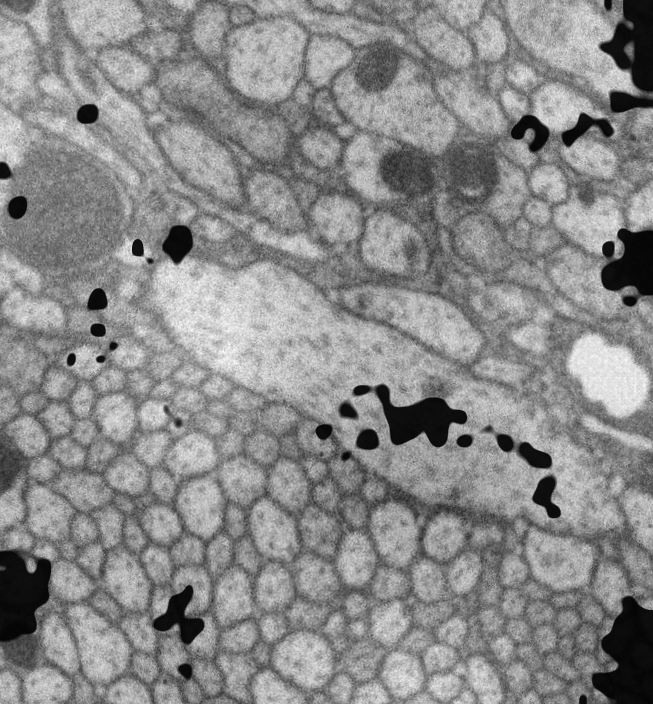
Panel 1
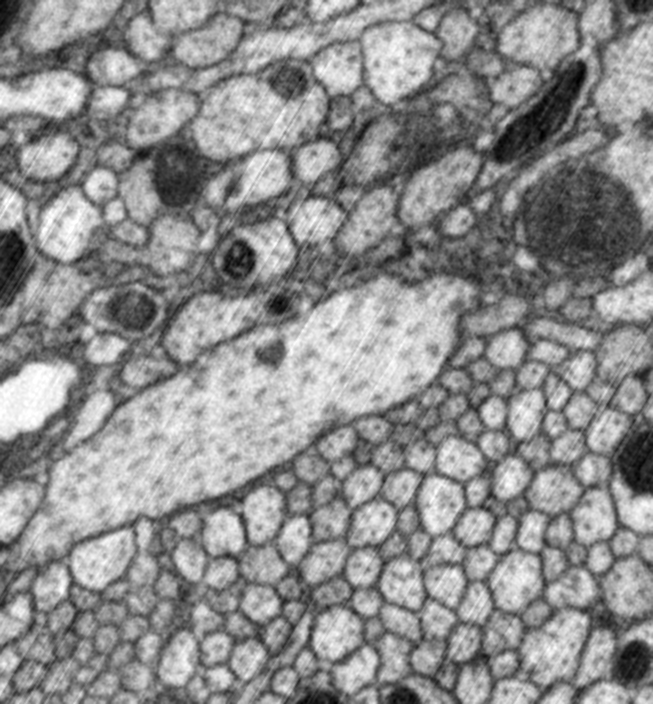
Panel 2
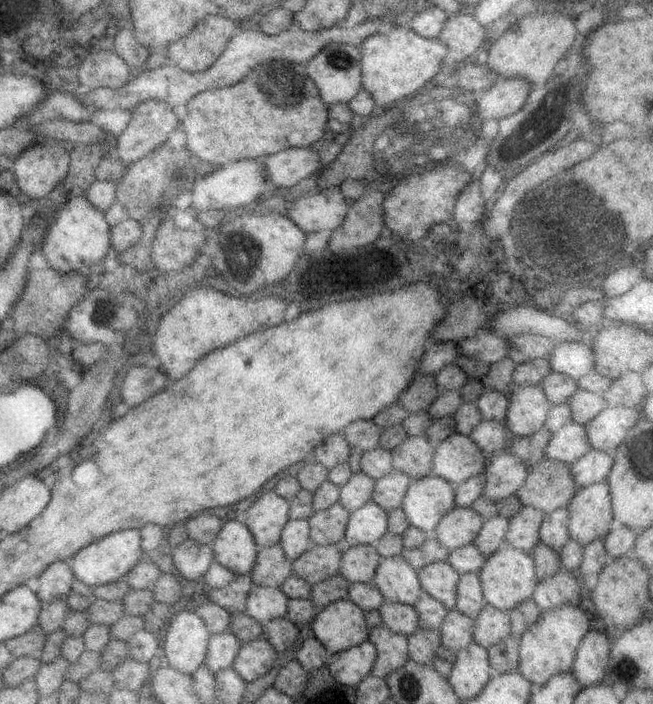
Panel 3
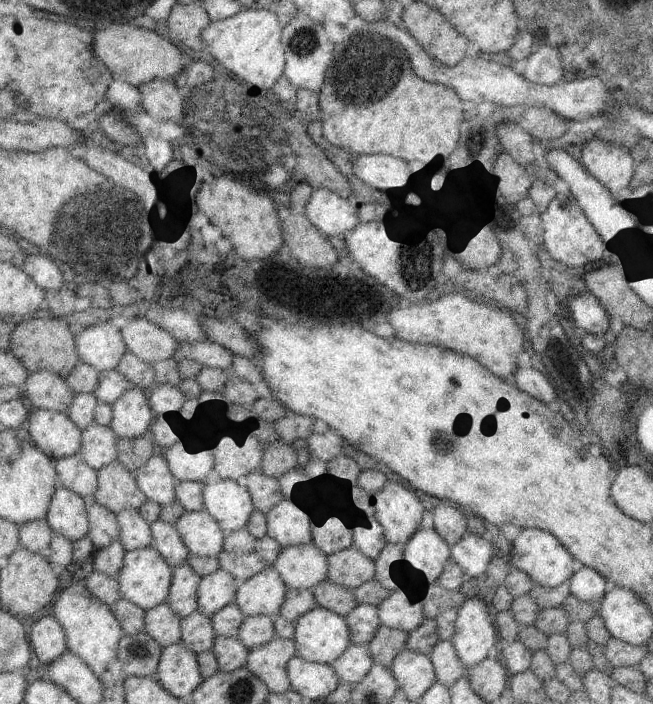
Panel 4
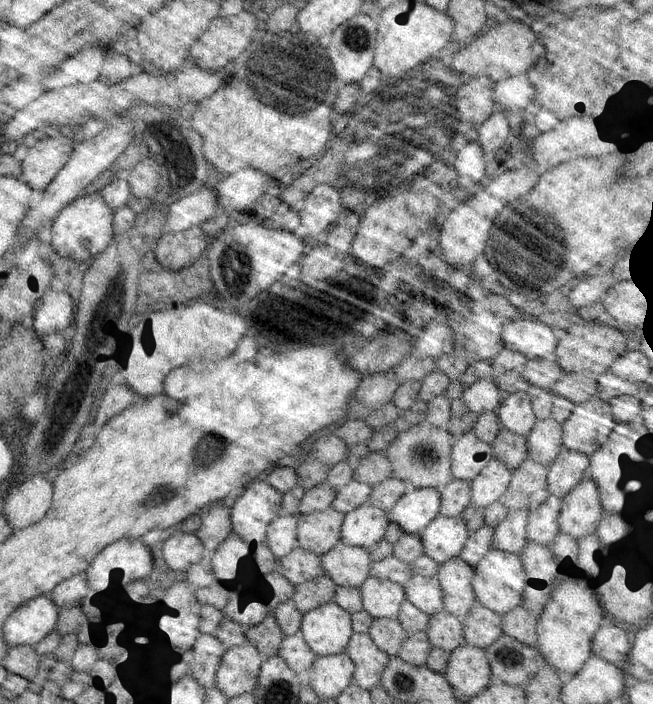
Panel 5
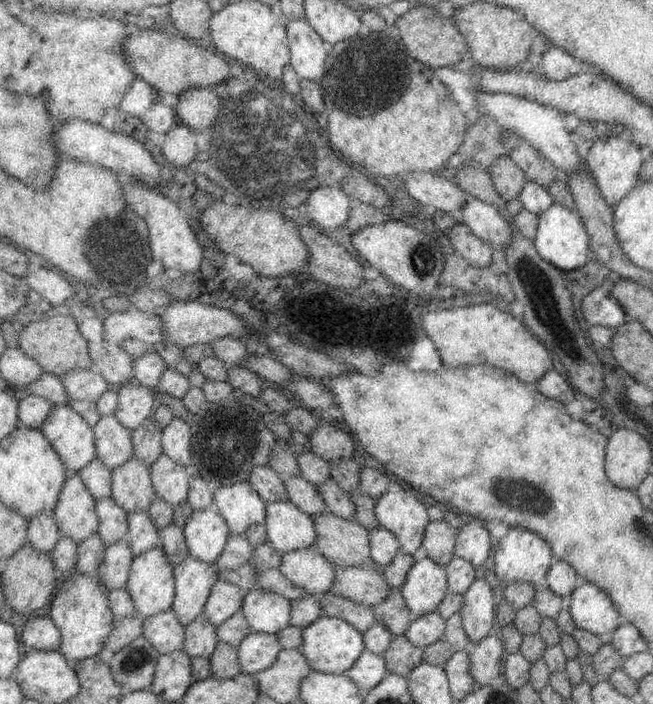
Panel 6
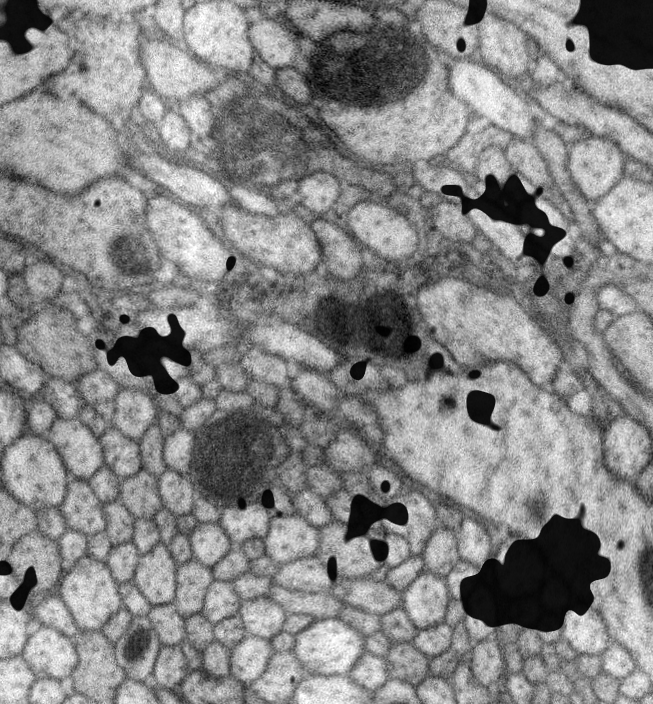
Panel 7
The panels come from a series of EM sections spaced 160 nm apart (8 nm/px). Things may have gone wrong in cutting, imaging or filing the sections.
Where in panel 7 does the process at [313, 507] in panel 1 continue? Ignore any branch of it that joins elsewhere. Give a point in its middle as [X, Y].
[352, 550]

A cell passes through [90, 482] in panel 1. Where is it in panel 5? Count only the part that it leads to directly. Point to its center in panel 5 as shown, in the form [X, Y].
[526, 489]

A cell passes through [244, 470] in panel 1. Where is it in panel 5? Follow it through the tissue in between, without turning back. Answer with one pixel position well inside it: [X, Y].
[383, 496]

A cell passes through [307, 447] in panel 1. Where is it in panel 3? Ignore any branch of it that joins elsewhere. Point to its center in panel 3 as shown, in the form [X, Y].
[334, 451]

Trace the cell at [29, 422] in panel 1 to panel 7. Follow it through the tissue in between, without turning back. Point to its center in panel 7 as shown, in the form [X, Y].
[81, 448]

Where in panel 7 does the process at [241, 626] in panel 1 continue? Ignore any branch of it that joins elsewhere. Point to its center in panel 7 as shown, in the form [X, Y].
[249, 661]

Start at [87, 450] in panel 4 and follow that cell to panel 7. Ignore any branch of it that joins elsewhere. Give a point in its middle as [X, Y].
[123, 456]

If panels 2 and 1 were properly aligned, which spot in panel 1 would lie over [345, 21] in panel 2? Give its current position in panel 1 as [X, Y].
[317, 12]

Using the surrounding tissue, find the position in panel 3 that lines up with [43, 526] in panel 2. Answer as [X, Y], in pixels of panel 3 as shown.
[46, 528]

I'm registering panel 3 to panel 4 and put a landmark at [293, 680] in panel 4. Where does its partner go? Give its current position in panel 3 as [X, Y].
[364, 669]

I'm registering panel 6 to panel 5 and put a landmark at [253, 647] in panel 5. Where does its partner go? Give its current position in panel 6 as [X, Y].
[413, 662]

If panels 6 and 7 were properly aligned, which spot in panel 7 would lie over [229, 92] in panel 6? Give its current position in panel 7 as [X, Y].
[203, 92]

